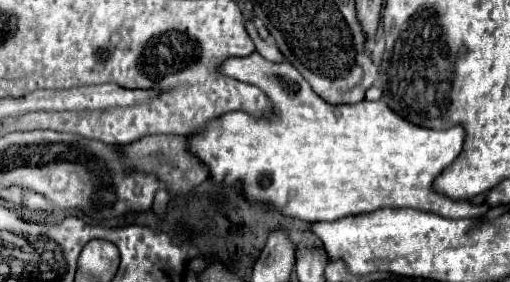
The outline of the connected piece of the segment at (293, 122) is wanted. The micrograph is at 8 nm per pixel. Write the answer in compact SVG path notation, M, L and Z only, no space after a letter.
M258 51L252 53L250 57L232 57L232 59L226 59L226 63L222 63L222 73L238 79L238 81L246 81L250 85L256 85L258 89L262 89L270 101L274 101L274 109L276 109L276 115L272 119L256 119L256 117L250 117L248 113L228 113L228 115L222 115L220 119L214 119L210 121L210 125L206 127L206 133L202 135L190 135L190 151L196 153L208 167L210 167L210 173L214 177L214 181L220 181L224 185L232 185L234 181L242 181L244 185L244 191L246 191L246 197L252 199L252 201L270 201L278 207L278 211L286 213L286 215L292 215L292 217L298 217L298 219L304 219L304 221L336 221L336 219L342 219L342 217L348 217L348 215L362 215L362 213L372 213L376 209L384 209L382 203L396 203L392 207L410 207L410 209L424 209L424 211L434 211L438 215L444 215L444 217L450 217L450 219L462 219L462 217L482 217L488 213L490 205L482 203L482 205L474 205L470 201L454 201L442 193L436 193L434 191L434 179L454 163L454 159L458 159L458 155L462 153L464 149L464 139L466 139L466 131L462 125L454 125L450 129L444 129L444 131L434 131L434 129L424 129L424 127L418 127L418 125L412 125L408 123L406 119L402 119L398 113L394 113L384 101L362 101L358 105L330 105L326 103L324 99L320 99L312 87L302 79L302 75L298 73L298 69L294 69L294 65L290 63L272 63L272 61L266 61Z

